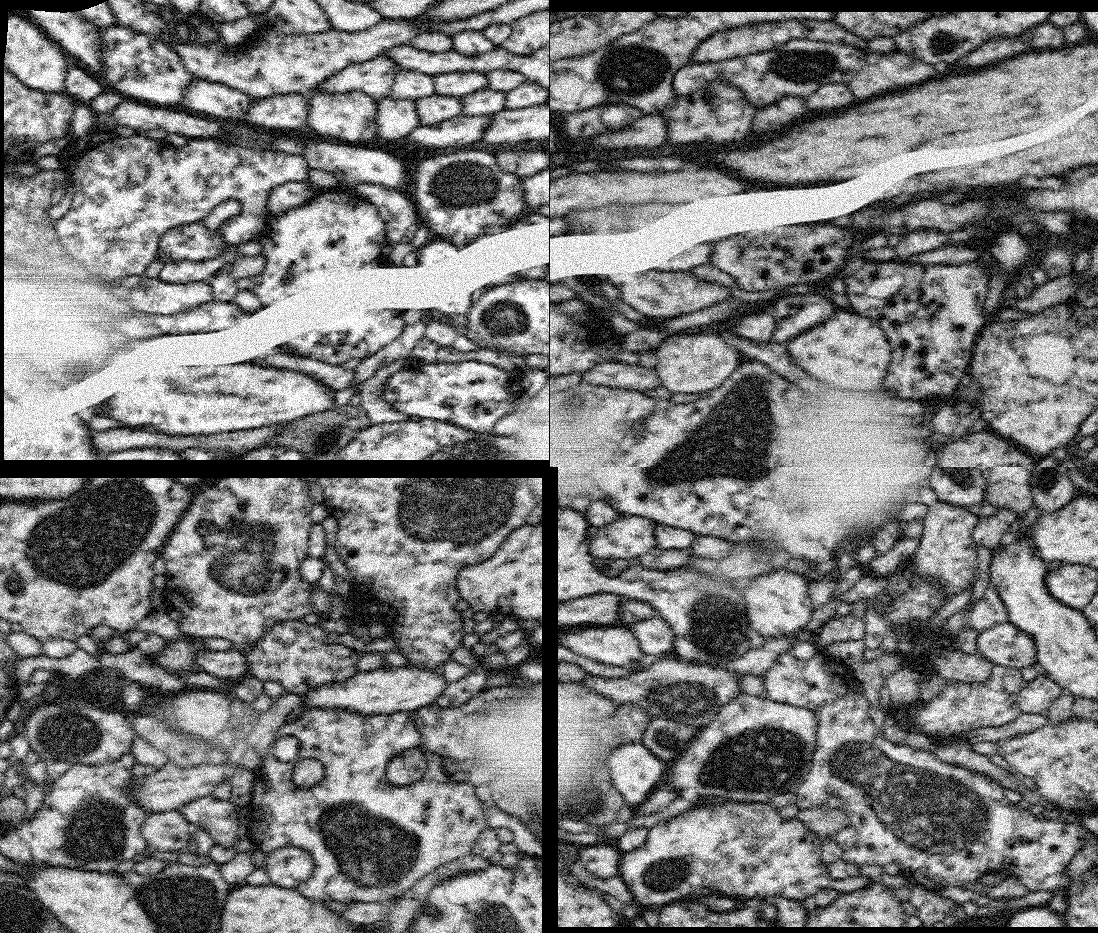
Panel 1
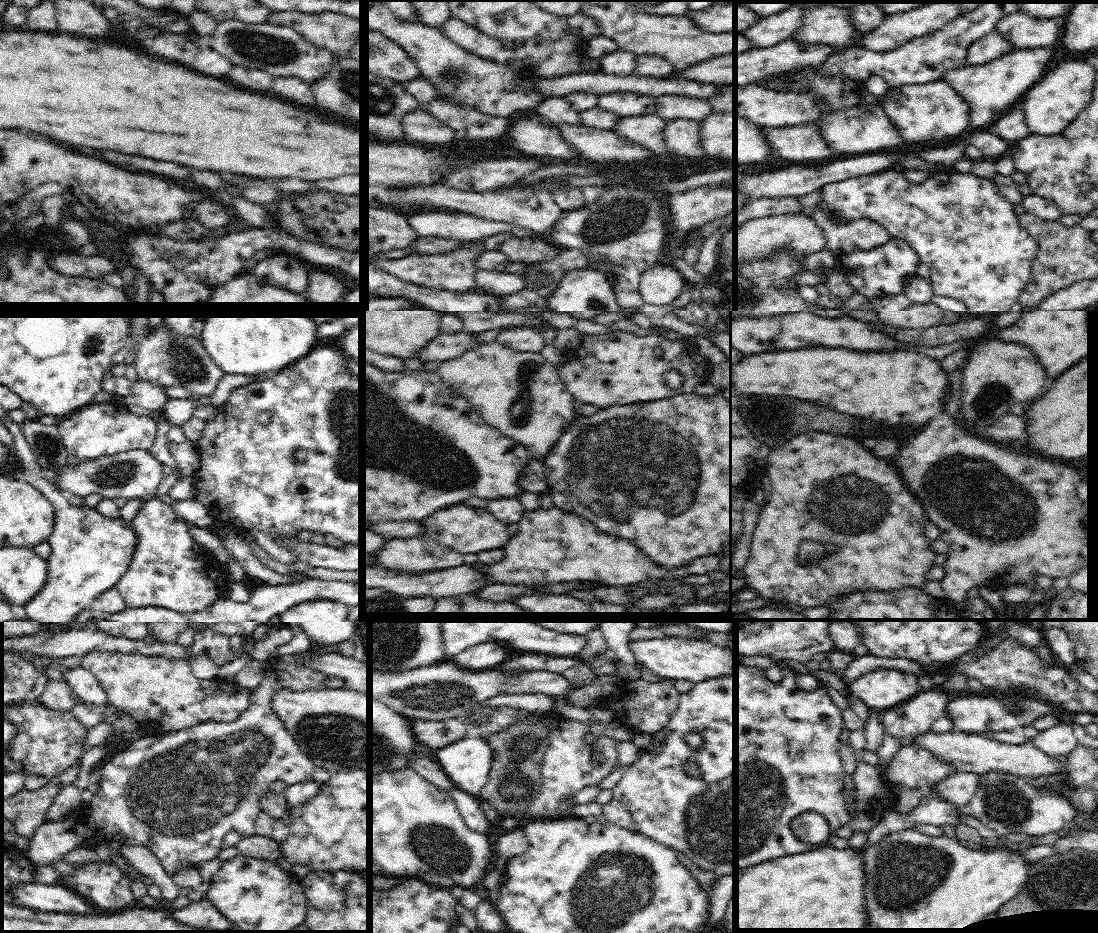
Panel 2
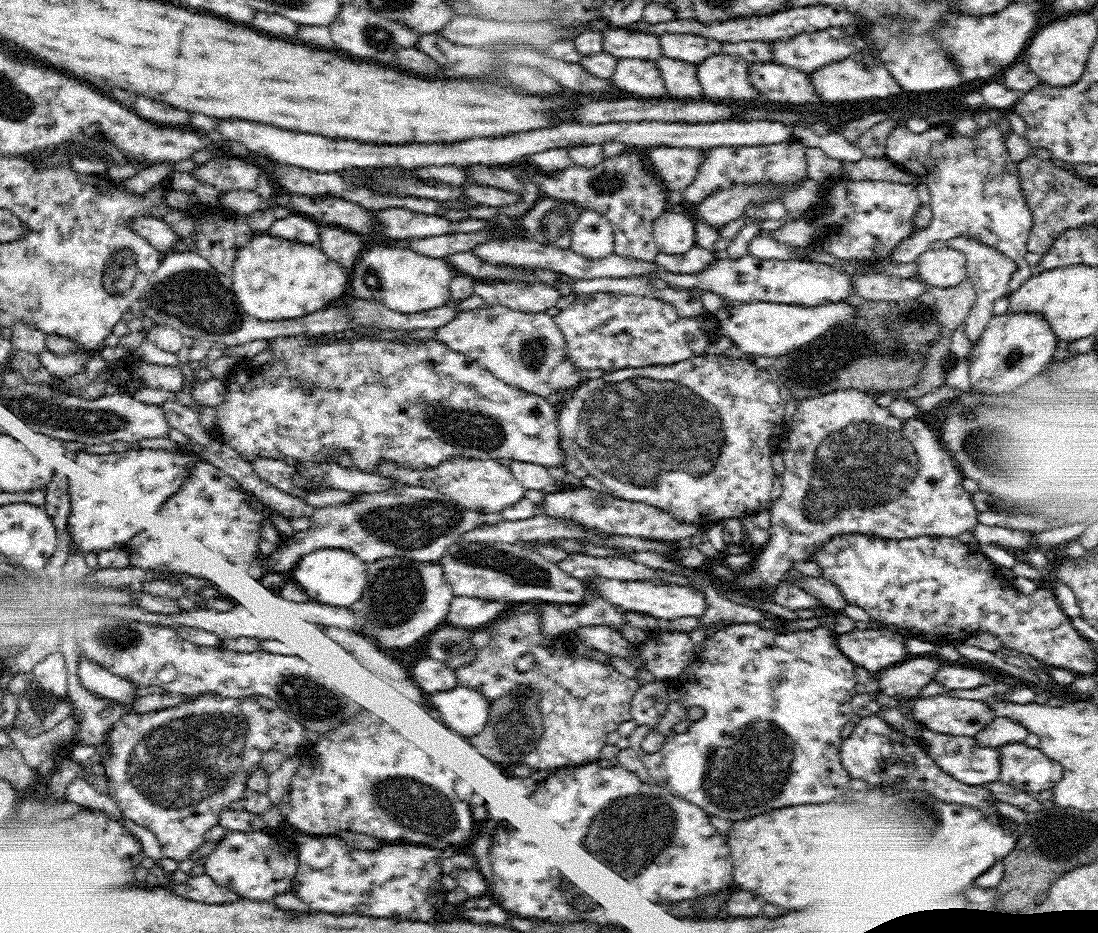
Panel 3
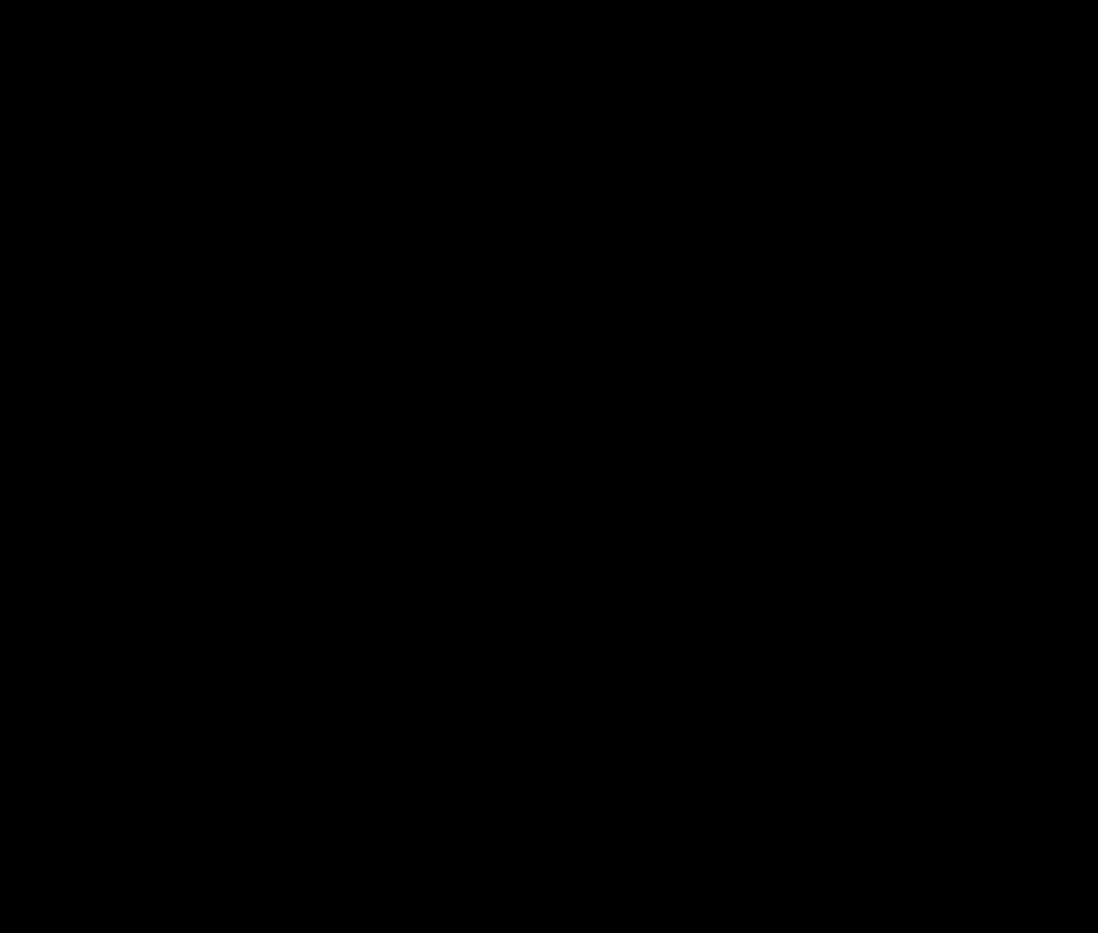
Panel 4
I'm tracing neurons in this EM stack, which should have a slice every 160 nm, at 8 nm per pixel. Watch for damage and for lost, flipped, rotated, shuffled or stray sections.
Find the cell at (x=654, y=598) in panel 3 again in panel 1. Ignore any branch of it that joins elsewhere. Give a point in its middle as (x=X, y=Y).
(x=400, y=690)

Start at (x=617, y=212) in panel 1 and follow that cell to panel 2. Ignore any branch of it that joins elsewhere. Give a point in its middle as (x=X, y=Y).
(x=456, y=271)

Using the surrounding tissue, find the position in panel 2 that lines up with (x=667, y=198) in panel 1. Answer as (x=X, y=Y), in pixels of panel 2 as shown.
(x=427, y=206)

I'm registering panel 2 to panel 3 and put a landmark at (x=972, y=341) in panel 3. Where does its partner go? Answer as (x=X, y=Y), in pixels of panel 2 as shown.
(x=942, y=387)

